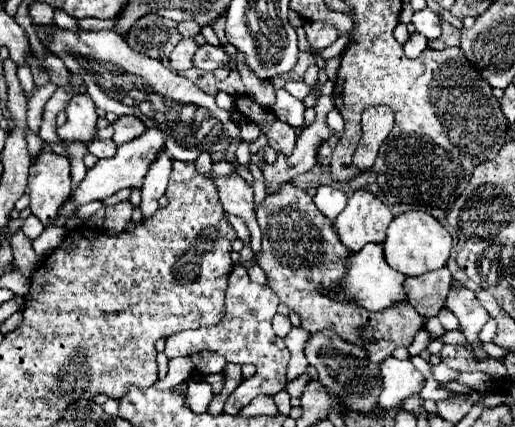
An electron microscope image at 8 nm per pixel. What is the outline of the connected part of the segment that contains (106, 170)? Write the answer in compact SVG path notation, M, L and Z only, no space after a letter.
M146 129L146 133L144 133L142 137L132 139L132 141L128 141L128 143L120 145L114 157L110 157L110 159L100 159L94 167L88 169L86 177L84 177L84 179L80 181L80 185L70 193L70 199L64 201L64 205L60 207L60 213L58 213L56 219L54 219L54 225L66 227L66 221L70 219L70 215L72 215L78 207L82 207L82 205L86 205L86 203L90 203L90 201L94 201L94 199L106 199L108 195L116 193L118 189L124 189L124 187L142 187L142 179L144 179L144 175L146 175L146 171L148 171L150 161L152 161L152 159L156 157L156 153L160 153L162 149L164 149L164 135L160 133L160 129Z

